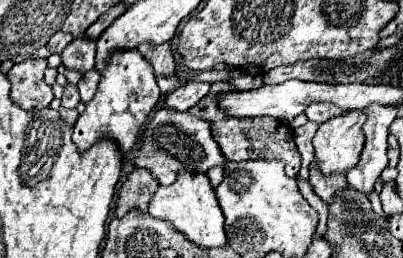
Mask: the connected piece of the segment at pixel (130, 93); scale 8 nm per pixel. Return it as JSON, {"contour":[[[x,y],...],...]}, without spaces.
{"contour":[[[116,51],[108,67],[102,71],[102,81],[98,87],[98,93],[90,103],[86,103],[84,113],[78,117],[74,125],[72,141],[76,143],[80,153],[86,153],[96,141],[110,139],[118,145],[118,151],[122,155],[130,153],[136,147],[140,129],[152,109],[156,107],[160,99],[160,89],[156,85],[156,77],[152,71],[152,65],[136,51]]]}

